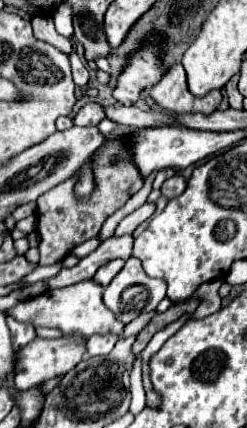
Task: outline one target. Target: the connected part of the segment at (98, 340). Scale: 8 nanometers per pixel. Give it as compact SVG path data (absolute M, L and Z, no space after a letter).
M107 333L107 335L93 335L91 339L87 339L87 355L89 357L93 357L93 355L107 355L111 349L113 349L113 345L117 343L117 335L111 335L111 333Z

